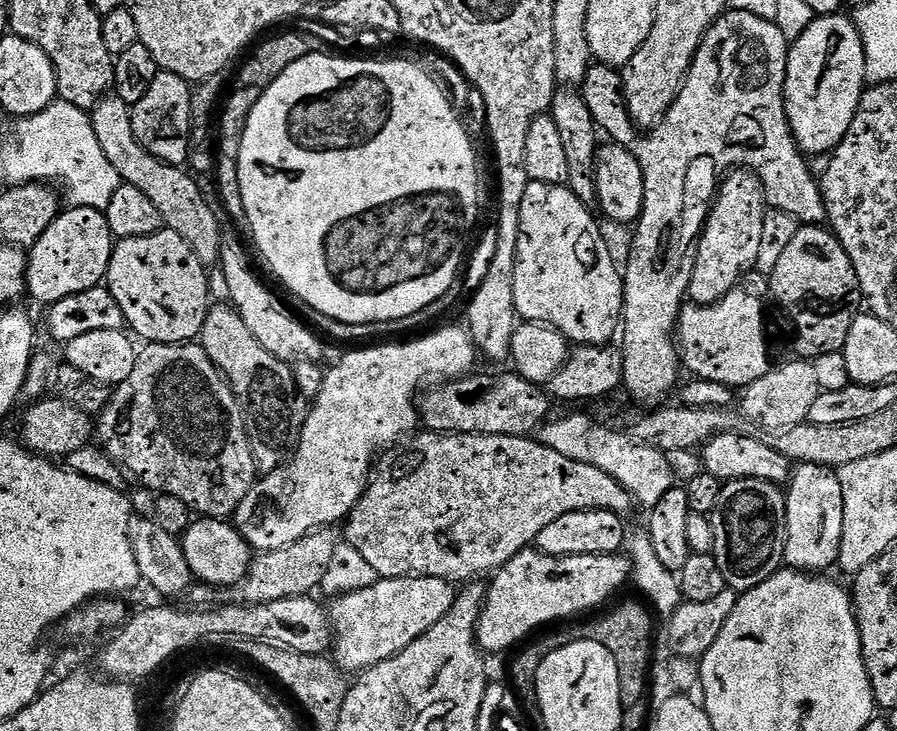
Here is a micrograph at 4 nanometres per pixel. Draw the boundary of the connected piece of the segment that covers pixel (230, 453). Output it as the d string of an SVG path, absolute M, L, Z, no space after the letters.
M148 342L143 347L139 349L130 378L115 385L108 404L99 413L94 428L99 443L125 473L133 472L137 482L145 484L152 494L182 498L193 513L204 518L231 517L258 479L257 453L248 439L244 413L232 387L199 343Z

